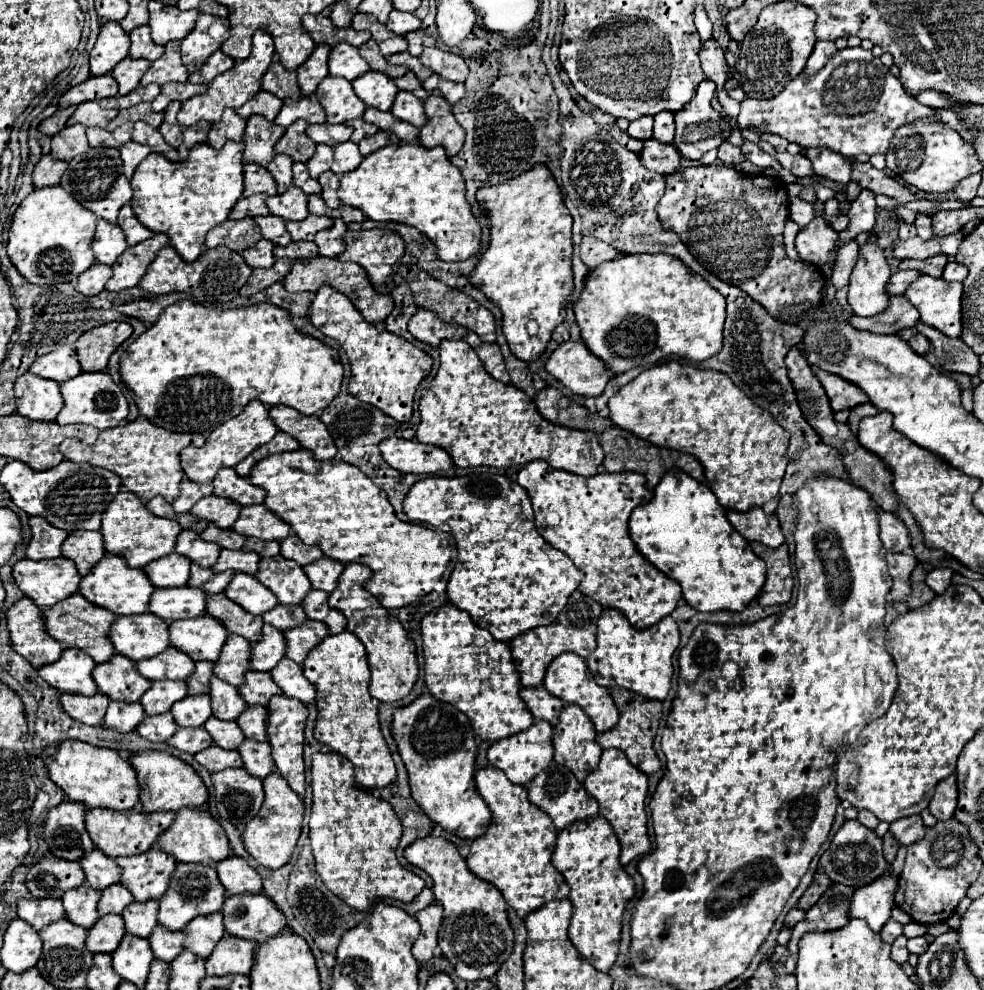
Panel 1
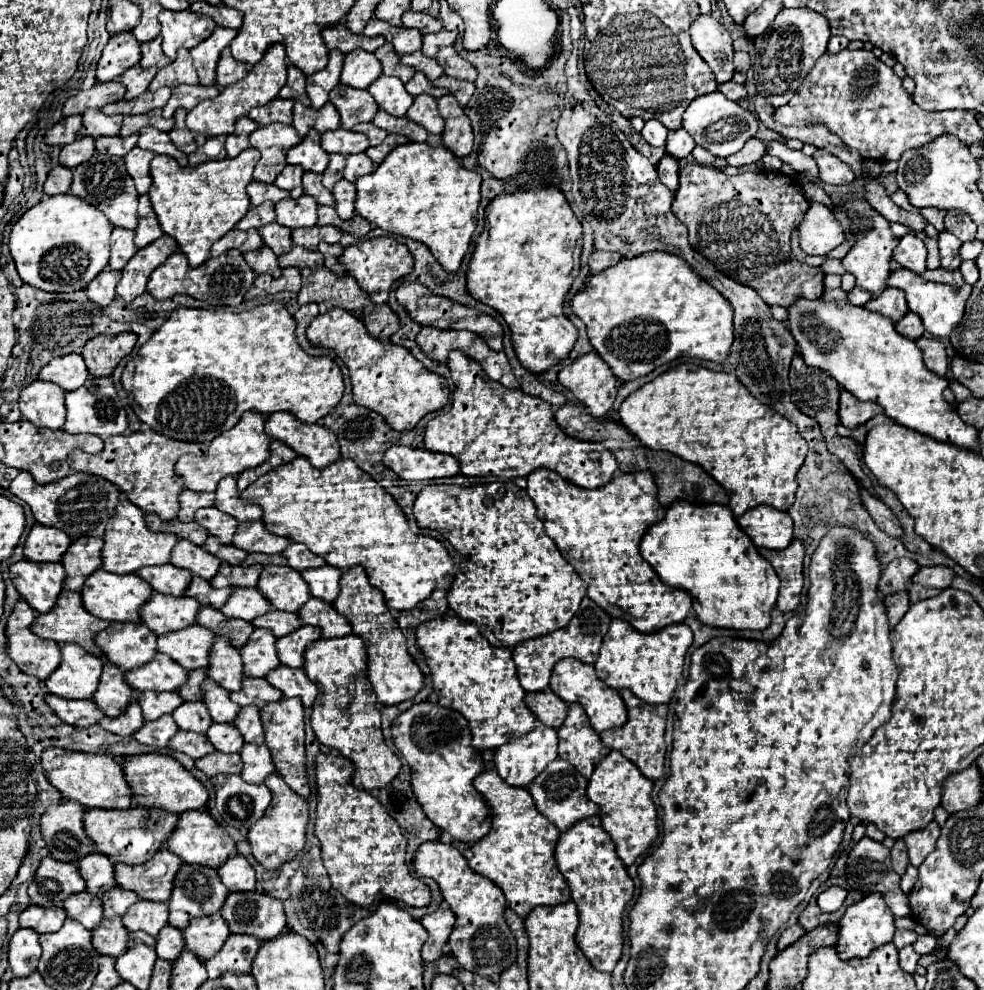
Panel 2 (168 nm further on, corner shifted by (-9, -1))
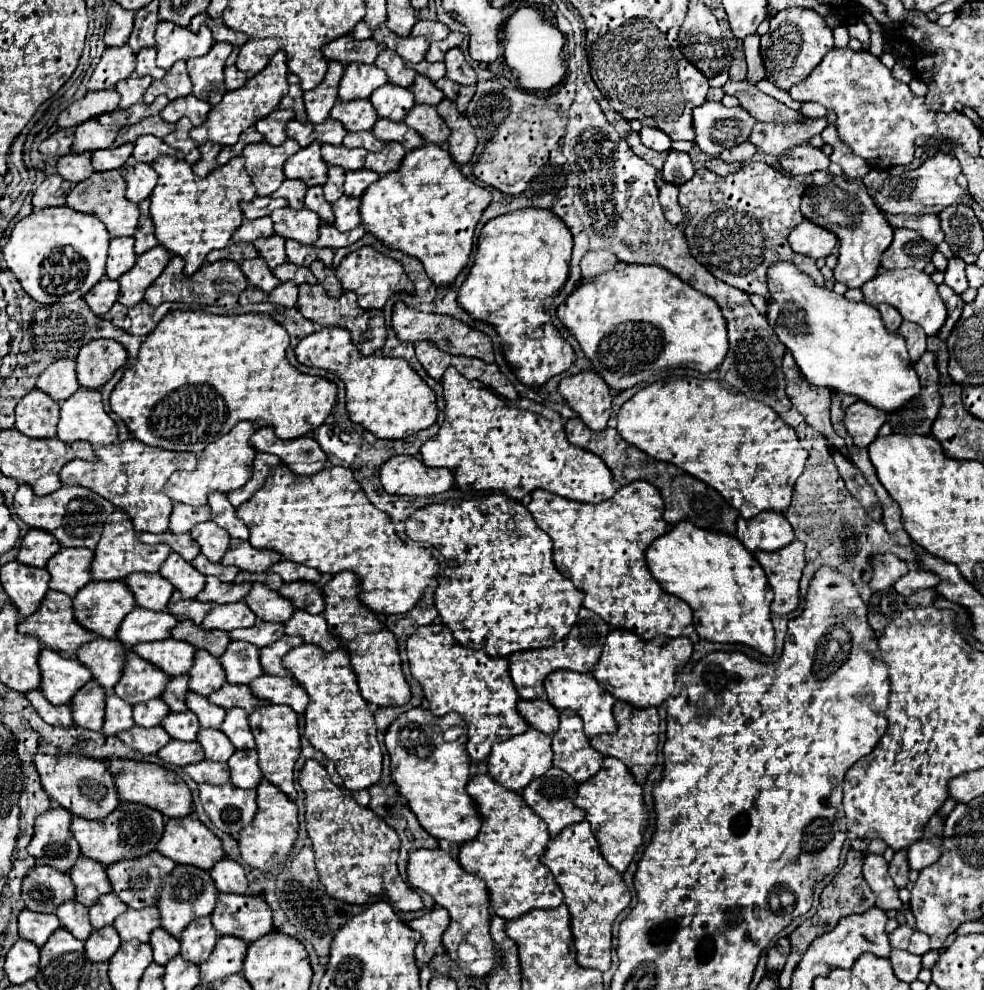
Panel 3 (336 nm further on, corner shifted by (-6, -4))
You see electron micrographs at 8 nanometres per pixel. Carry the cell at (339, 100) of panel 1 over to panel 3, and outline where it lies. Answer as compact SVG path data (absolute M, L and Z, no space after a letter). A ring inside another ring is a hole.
M356 99L348 103L336 101L330 117L340 121L348 131L370 131L378 121L370 99Z

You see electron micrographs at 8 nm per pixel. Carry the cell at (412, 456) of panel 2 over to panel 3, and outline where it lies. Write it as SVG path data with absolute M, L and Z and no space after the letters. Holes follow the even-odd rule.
M396 455L380 469L380 481L392 495L432 497L454 485L450 469L430 469L418 457Z

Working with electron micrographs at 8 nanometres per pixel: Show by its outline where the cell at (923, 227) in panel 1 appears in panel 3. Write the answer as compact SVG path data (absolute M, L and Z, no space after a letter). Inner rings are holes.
M954 257L950 259L950 265L946 269L946 285L950 289L954 289L954 293L958 293L960 297L964 295L964 291L968 289L968 281L966 281L966 273L964 273L964 267L966 263L960 259L960 257Z

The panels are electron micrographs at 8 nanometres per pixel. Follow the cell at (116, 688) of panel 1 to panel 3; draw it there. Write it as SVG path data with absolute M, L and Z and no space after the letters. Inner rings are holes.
M88 681L70 701L72 721L90 731L102 731L104 725L104 689L96 681Z

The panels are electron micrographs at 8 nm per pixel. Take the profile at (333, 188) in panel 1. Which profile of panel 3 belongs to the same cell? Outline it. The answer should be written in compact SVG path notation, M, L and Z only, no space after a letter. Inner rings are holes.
M340 197L334 205L332 205L332 209L334 209L334 217L336 217L336 221L334 221L334 227L338 229L338 231L342 231L342 233L348 233L348 231L352 231L354 227L358 227L360 225L360 213L358 213L358 209L360 209L360 199L356 199L356 197Z

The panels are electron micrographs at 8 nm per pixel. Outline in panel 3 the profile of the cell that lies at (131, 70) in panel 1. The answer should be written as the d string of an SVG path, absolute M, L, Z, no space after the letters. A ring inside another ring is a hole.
M128 77L120 81L114 89L120 93L120 107L128 109L130 105L142 101L146 89L150 87L152 77Z

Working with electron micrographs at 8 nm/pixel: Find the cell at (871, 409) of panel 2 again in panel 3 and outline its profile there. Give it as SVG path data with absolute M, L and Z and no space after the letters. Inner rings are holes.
M856 401L848 407L844 425L854 437L854 445L868 447L876 437L880 427L886 423L886 411L866 405L866 401Z

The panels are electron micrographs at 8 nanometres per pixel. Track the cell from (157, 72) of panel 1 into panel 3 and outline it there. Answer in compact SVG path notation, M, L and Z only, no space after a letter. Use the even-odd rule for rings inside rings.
M178 61L164 79L160 81L152 81L152 85L148 87L146 95L144 95L144 103L150 105L158 95L166 95L170 101L178 99L178 97L186 97L192 93L192 85L190 85L190 77L186 71L186 63Z

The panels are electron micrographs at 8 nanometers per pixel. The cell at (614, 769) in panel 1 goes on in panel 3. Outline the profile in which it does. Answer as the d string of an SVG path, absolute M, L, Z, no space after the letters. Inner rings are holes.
M604 757L602 769L578 787L574 805L586 811L586 821L598 839L602 857L620 873L626 871L634 853L642 843L642 831L646 829L646 807L642 801L642 787L634 781L626 765L614 757Z

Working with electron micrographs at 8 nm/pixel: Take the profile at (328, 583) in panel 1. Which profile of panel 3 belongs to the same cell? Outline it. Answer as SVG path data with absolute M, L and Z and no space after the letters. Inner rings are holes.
M296 581L296 583L286 583L280 587L282 597L288 601L294 601L296 609L302 609L312 615L324 613L324 595L320 585L316 583L306 583L306 581Z

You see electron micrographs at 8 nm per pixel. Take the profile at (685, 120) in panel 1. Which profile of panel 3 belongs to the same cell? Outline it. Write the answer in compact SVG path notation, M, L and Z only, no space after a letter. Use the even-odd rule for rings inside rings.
M704 103L694 109L696 145L716 157L724 149L740 145L748 139L756 119L742 107L728 109L722 103Z

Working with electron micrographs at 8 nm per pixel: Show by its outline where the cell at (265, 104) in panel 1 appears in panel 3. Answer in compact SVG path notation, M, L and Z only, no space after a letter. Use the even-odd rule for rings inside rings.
M288 109L288 111L272 111L266 119L260 119L256 123L256 129L264 135L264 139L270 143L270 145L282 145L286 141L286 121L288 119L294 119L294 111Z

